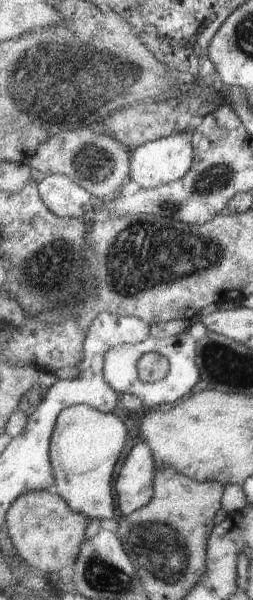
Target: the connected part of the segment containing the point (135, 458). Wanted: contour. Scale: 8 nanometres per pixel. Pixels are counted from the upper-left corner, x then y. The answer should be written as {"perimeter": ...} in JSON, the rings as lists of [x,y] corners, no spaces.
{"perimeter":[[[145,440],[128,455],[117,479],[119,509],[124,515],[132,515],[152,503],[157,475],[154,458],[155,450]]]}

